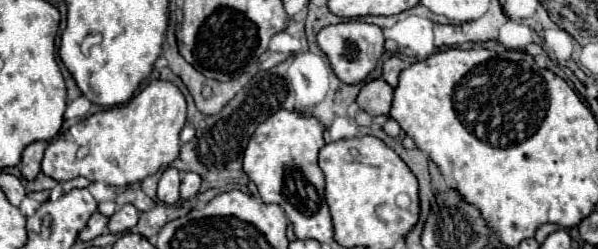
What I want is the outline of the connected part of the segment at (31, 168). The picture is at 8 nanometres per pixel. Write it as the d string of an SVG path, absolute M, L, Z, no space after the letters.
M32 142L24 148L22 152L22 162L20 162L20 172L26 180L34 180L40 172L40 162L44 156L46 142Z

